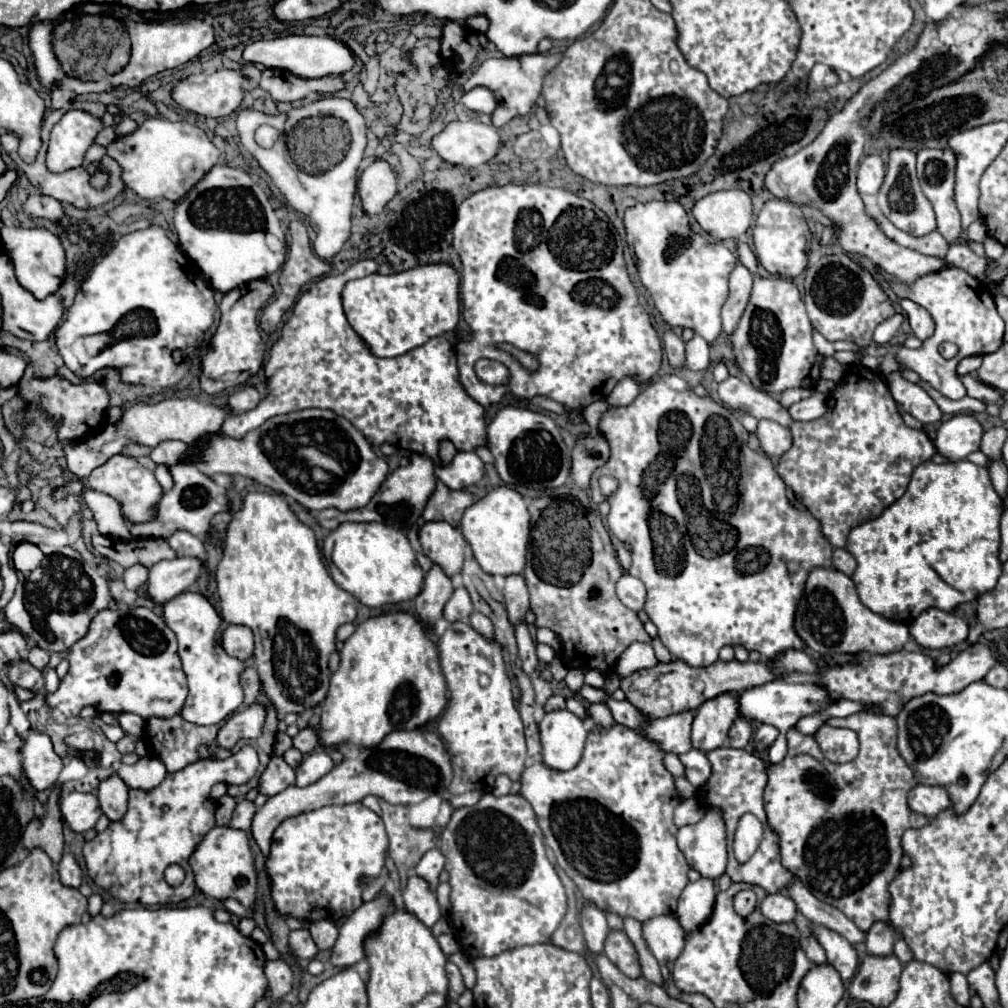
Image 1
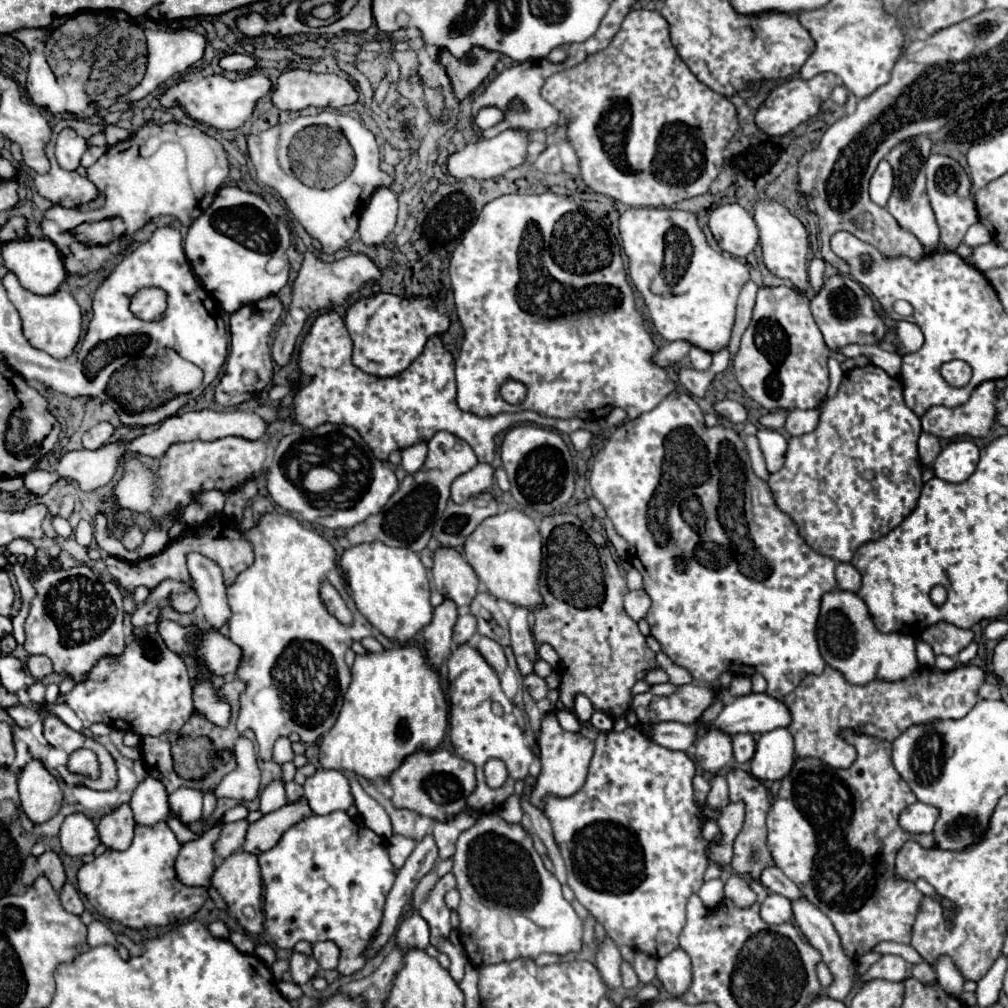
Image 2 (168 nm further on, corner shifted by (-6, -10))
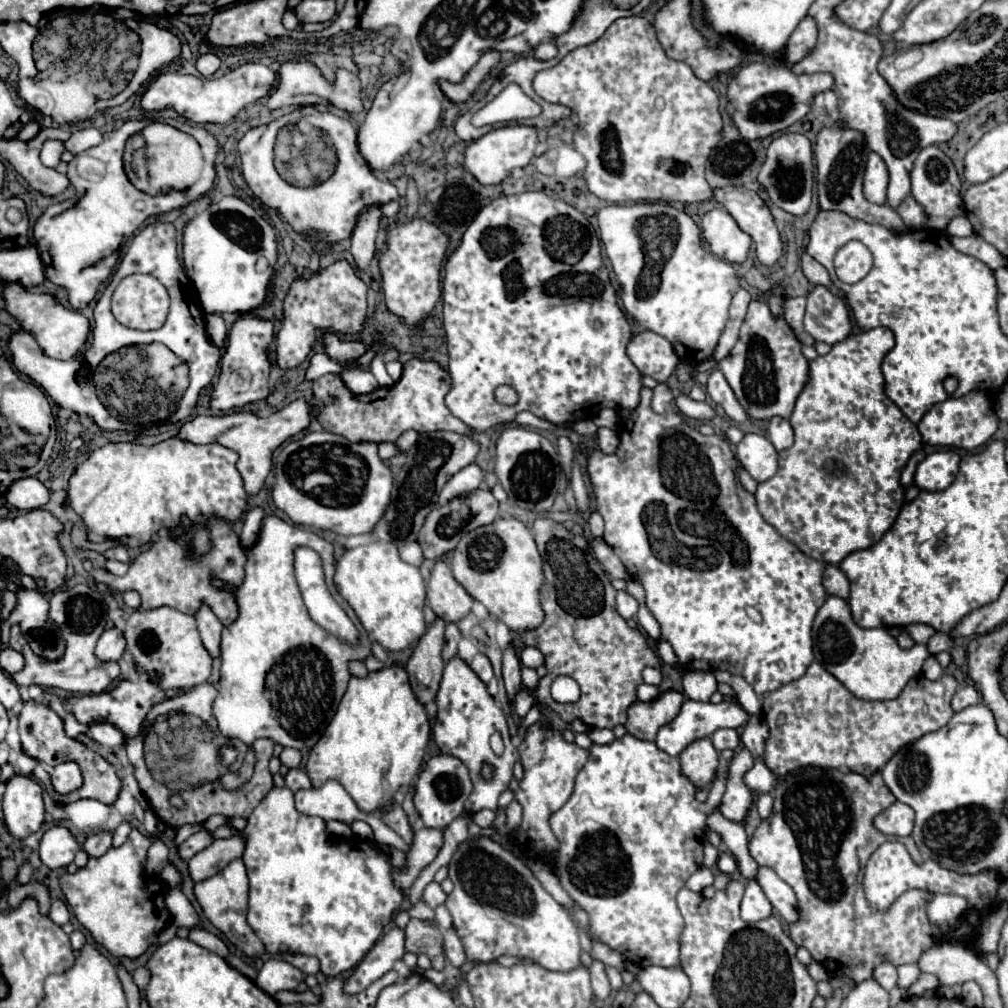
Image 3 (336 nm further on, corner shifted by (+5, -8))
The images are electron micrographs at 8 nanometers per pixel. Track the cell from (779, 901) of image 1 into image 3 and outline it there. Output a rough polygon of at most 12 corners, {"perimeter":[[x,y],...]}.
{"perimeter":[[755,880],[741,900],[741,918],[757,922],[773,914],[773,906]]}

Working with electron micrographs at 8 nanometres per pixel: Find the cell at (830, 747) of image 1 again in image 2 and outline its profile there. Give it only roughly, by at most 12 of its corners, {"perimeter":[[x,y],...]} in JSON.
{"perimeter":[[826,666],[782,698],[796,758],[848,768],[840,732],[894,742],[958,720],[984,672],[918,668],[854,686]]}

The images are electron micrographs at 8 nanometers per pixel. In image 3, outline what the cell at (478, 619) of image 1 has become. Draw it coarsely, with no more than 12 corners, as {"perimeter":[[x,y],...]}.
{"perimeter":[[477,654],[471,668],[485,684],[493,678],[491,662]]}

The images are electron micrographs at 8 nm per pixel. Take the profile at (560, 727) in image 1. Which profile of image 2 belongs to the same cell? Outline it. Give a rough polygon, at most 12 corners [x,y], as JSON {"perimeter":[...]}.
{"perimeter":[[544,716],[530,802],[582,788],[594,742]]}

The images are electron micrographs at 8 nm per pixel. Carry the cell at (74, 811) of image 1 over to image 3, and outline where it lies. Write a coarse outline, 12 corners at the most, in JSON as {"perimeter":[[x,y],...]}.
{"perimeter":[[69,828],[43,834],[39,854],[49,868],[73,862],[79,844]]}

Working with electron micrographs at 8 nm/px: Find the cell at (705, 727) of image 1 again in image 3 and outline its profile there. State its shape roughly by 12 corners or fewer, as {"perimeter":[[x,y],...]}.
{"perimeter":[[711,738],[681,752],[683,774],[701,788],[713,780],[719,752]]}

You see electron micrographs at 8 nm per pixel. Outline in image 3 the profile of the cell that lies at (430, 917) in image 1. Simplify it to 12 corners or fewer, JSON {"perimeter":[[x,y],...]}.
{"perimeter":[[391,928],[367,952],[345,992],[379,980],[405,954],[405,932]]}

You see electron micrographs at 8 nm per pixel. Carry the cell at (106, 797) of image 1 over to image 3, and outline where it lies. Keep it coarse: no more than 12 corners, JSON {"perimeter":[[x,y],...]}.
{"perimeter":[[111,832],[89,834],[83,850],[101,856],[111,848]]}

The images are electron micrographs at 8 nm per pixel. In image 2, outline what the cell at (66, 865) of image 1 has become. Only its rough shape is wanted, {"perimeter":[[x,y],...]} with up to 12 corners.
{"perimeter":[[70,882],[60,892],[62,908],[70,914],[84,912],[82,898]]}

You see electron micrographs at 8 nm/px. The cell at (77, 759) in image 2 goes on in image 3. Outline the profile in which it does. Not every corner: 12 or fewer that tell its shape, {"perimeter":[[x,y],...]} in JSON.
{"perimeter":[[75,760],[57,764],[51,782],[59,794],[83,784]]}

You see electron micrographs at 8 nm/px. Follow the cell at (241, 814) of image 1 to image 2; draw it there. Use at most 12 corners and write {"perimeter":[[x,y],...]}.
{"perimeter":[[246,820],[224,824],[214,842],[220,860],[242,850]]}

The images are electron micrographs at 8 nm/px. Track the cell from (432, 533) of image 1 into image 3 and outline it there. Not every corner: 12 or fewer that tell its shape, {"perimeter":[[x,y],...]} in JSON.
{"perimeter":[[437,560],[427,602],[445,622],[469,614],[473,598]]}

